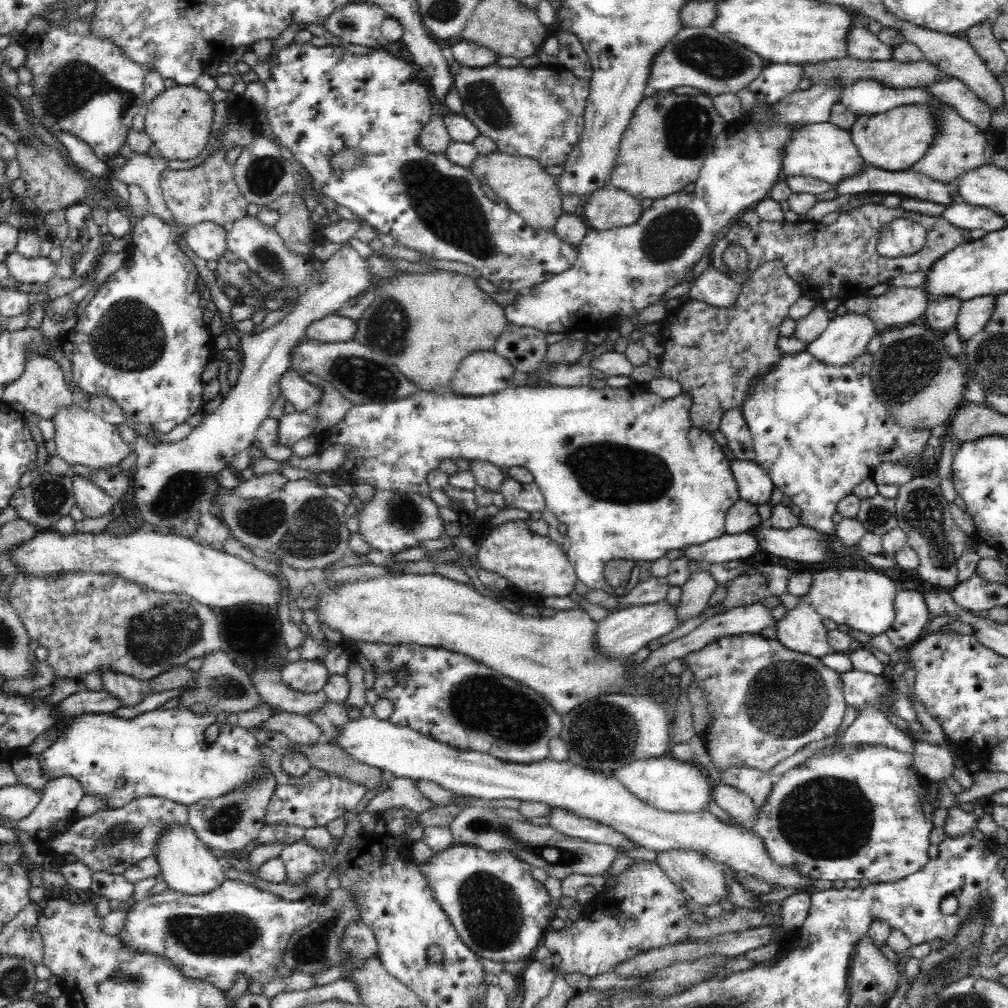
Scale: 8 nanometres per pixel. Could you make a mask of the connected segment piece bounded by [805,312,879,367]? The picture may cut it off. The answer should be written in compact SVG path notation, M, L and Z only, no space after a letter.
M846 313L832 319L805 351L824 364L844 366L866 352L868 341L878 328L866 315Z

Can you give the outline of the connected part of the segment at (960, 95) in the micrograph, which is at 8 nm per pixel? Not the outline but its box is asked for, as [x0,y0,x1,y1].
[931,75,993,131]

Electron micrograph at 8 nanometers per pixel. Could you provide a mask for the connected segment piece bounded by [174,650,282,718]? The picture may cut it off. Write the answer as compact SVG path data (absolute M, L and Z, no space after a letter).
M222 650L204 656L201 668L193 672L192 676L188 678L188 682L178 689L180 694L174 697L178 699L176 707L192 711L197 718L206 715L214 715L216 718L220 713L237 715L241 712L251 711L264 703L270 709L270 716L282 712L279 706L271 706L271 704L264 702L263 697L256 690L255 684L251 681L251 674L236 665L236 662L232 661L232 658Z

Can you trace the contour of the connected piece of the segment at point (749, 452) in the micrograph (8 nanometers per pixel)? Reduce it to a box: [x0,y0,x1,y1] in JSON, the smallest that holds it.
[718,406,755,461]

